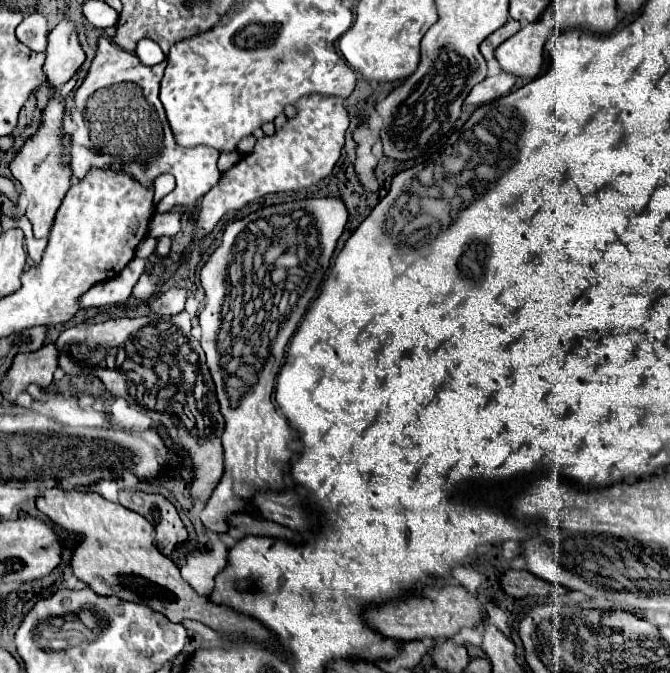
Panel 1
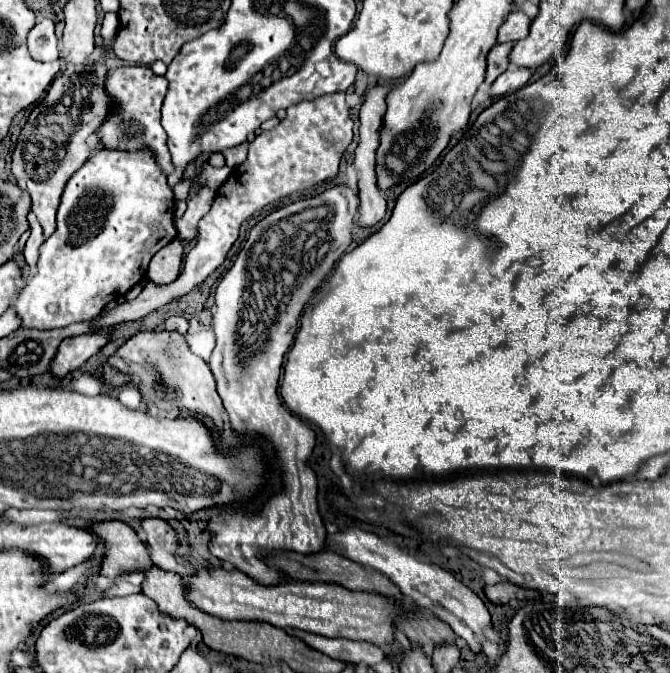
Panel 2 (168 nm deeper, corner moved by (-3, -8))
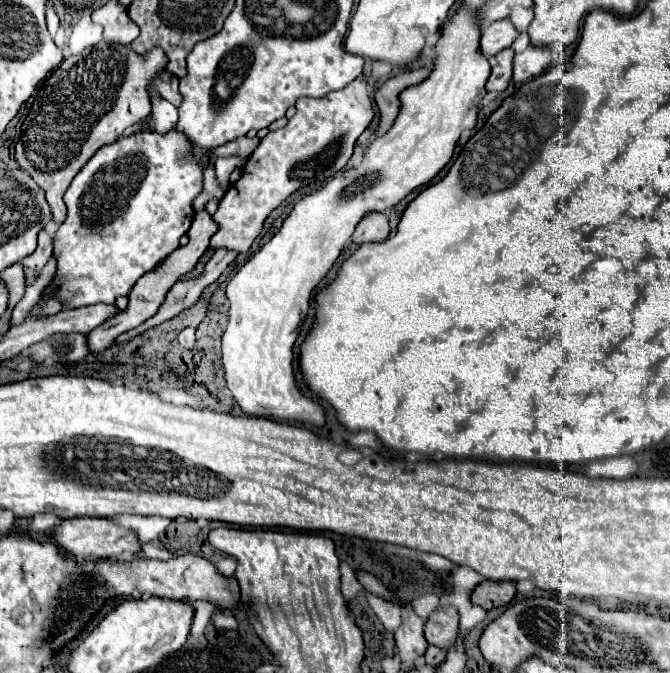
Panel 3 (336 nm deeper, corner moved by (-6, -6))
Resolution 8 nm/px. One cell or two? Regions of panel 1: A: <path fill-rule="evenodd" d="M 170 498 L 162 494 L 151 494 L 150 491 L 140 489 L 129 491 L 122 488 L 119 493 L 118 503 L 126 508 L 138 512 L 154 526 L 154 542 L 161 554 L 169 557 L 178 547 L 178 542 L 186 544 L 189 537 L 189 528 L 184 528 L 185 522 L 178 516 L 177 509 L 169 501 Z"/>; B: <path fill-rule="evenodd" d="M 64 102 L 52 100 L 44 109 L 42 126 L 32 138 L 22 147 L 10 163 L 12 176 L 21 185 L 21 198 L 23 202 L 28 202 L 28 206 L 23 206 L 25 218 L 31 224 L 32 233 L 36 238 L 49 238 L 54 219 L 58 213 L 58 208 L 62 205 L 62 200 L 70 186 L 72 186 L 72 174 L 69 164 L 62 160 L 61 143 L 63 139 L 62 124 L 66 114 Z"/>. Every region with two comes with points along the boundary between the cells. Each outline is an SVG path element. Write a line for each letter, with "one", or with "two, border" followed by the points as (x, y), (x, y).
A: one
B: one

